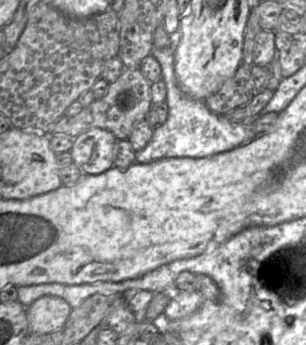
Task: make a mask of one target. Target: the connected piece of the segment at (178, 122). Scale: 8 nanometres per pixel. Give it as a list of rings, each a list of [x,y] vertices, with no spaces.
[[[153,48],[151,55],[159,62],[162,80],[166,85],[168,118],[153,131],[148,144],[136,152],[135,162],[148,164],[165,158],[204,158],[231,151],[255,139],[250,122],[232,123],[224,115],[218,115],[207,108],[203,101],[186,95],[180,88],[175,74],[175,49]]]

